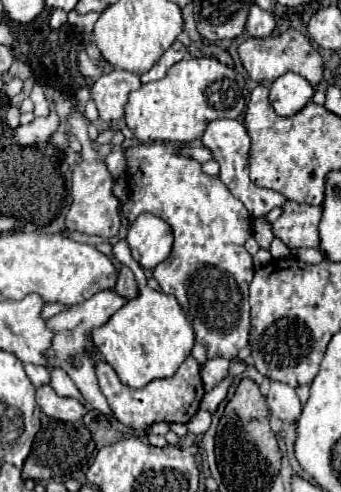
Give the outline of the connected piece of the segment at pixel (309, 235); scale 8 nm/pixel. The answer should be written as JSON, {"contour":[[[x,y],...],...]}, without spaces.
{"contour":[[[285,202],[283,216],[273,224],[275,236],[281,238],[289,248],[319,248],[319,220],[323,206]]]}

